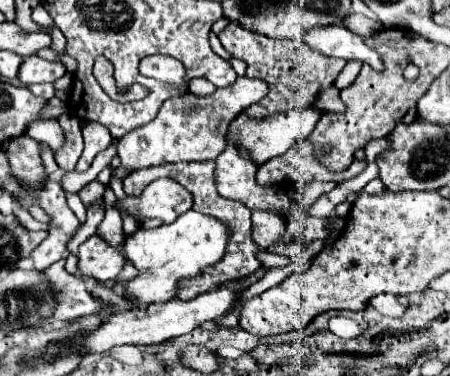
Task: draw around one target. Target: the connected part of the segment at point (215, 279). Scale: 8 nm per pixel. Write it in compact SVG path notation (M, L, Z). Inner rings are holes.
M214 161L205 162L179 162L162 164L162 166L154 166L154 168L144 168L142 172L132 172L130 176L124 178L124 192L128 196L140 196L142 190L158 180L158 178L172 178L176 182L180 182L192 196L194 196L194 206L192 210L200 212L200 214L208 214L208 216L214 216L216 220L220 220L228 230L230 230L230 236L228 236L228 244L226 244L226 254L224 258L220 260L220 264L214 264L210 268L206 268L204 272L200 272L198 276L194 278L184 278L178 282L178 298L194 298L206 290L212 290L216 288L216 284L224 282L224 280L234 280L234 278L242 278L244 274L254 274L262 264L258 262L256 258L256 250L258 246L254 244L252 240L252 220L250 220L250 210L246 210L244 204L238 204L234 200L228 200L220 197L217 188L214 188L214 168L216 164Z

